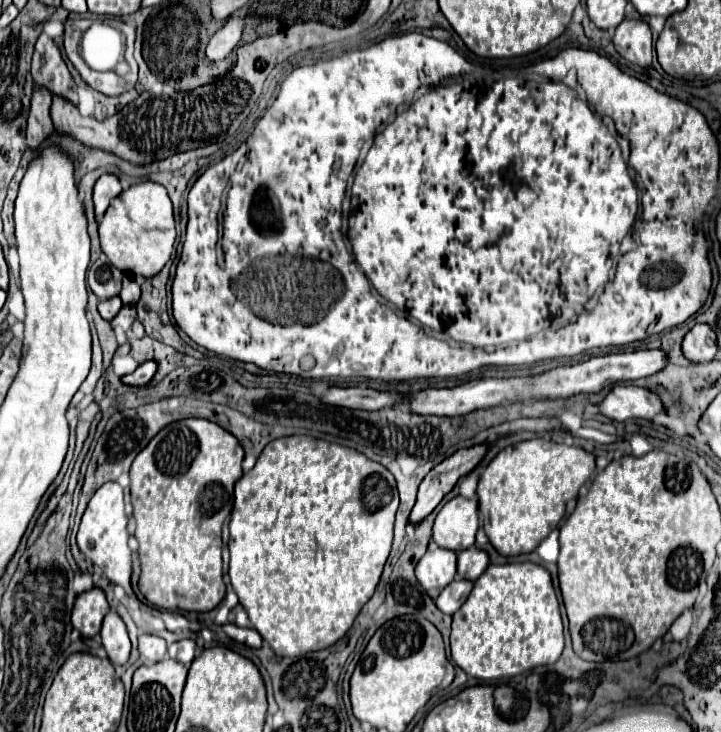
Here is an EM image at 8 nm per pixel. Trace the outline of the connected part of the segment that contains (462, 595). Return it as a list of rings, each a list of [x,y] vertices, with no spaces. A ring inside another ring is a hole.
[[[458,577],[442,589],[442,593],[436,599],[436,607],[446,615],[454,615],[462,607],[462,603],[468,599],[470,591],[472,591],[472,583]]]

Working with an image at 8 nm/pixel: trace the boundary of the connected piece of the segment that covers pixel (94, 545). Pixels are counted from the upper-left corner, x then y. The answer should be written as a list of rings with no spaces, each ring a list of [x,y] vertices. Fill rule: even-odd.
[[[108,483],[100,487],[80,521],[78,529],[78,549],[84,557],[88,557],[94,565],[98,565],[104,575],[114,585],[122,585],[124,589],[130,587],[130,573],[132,573],[132,561],[130,561],[130,547],[128,547],[128,531],[126,531],[126,515],[124,515],[124,501],[122,501],[122,487],[118,483]]]

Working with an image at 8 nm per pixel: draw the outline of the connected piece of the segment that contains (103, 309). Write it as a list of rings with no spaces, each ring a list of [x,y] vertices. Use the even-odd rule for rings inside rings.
[[[116,295],[116,297],[110,297],[110,299],[104,299],[104,301],[98,303],[100,315],[102,315],[104,319],[108,319],[108,321],[120,311],[120,307],[122,307],[122,301],[120,301],[118,295]]]

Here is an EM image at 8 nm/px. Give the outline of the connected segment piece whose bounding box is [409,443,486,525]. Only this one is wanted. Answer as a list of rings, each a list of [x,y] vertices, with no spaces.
[[[486,443],[468,447],[468,449],[460,449],[452,457],[448,457],[440,465],[436,465],[422,479],[422,483],[418,487],[418,499],[410,513],[410,523],[416,525],[424,521],[424,517],[434,511],[434,507],[444,499],[444,495],[452,491],[456,481],[460,477],[468,475],[482,461],[484,453],[486,453]]]

